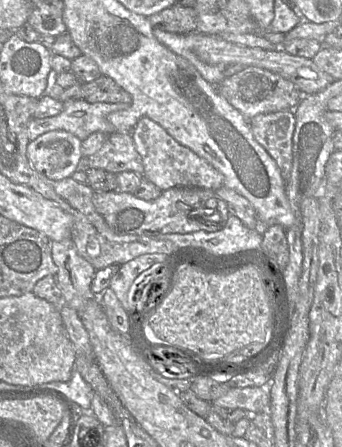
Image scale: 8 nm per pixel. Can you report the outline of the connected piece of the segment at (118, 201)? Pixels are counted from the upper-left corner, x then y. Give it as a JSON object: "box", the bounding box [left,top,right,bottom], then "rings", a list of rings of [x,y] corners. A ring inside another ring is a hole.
{"box":[93,187,230,236],"rings":[[[174,187],[162,191],[155,200],[146,201],[134,194],[120,191],[94,191],[93,203],[108,226],[117,233],[157,236],[188,234],[198,231],[217,232],[224,228],[230,216],[227,204],[215,193],[201,188]],[[176,203],[188,205],[190,213],[177,210]]]}

